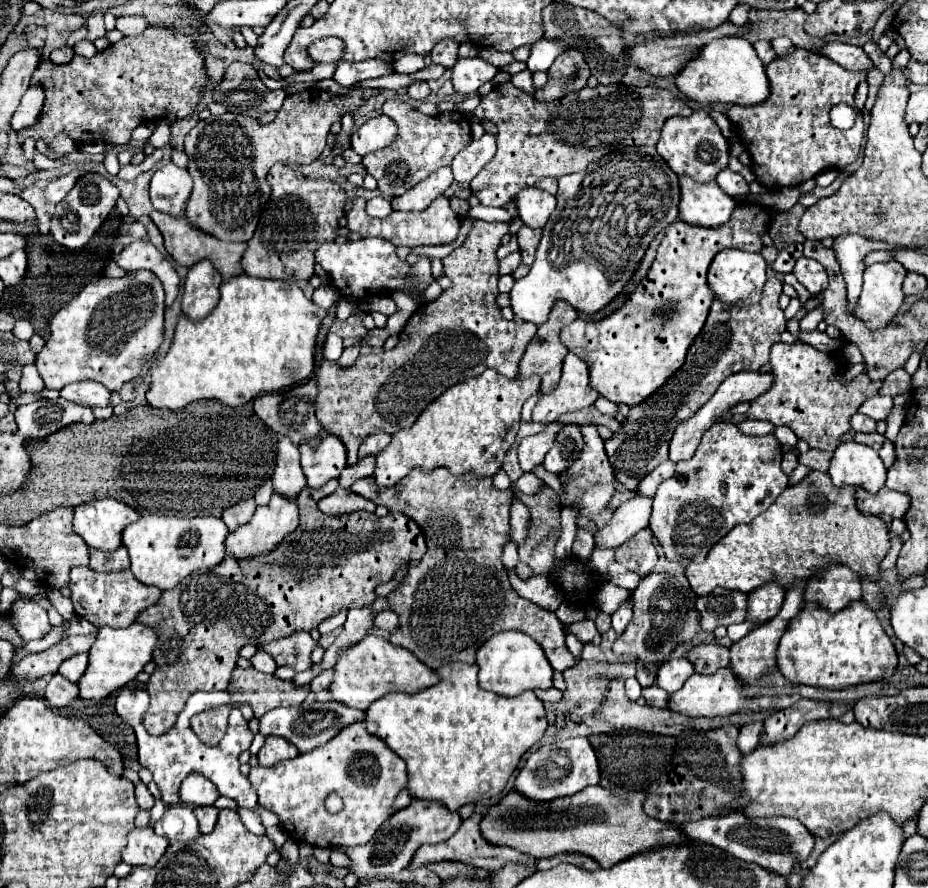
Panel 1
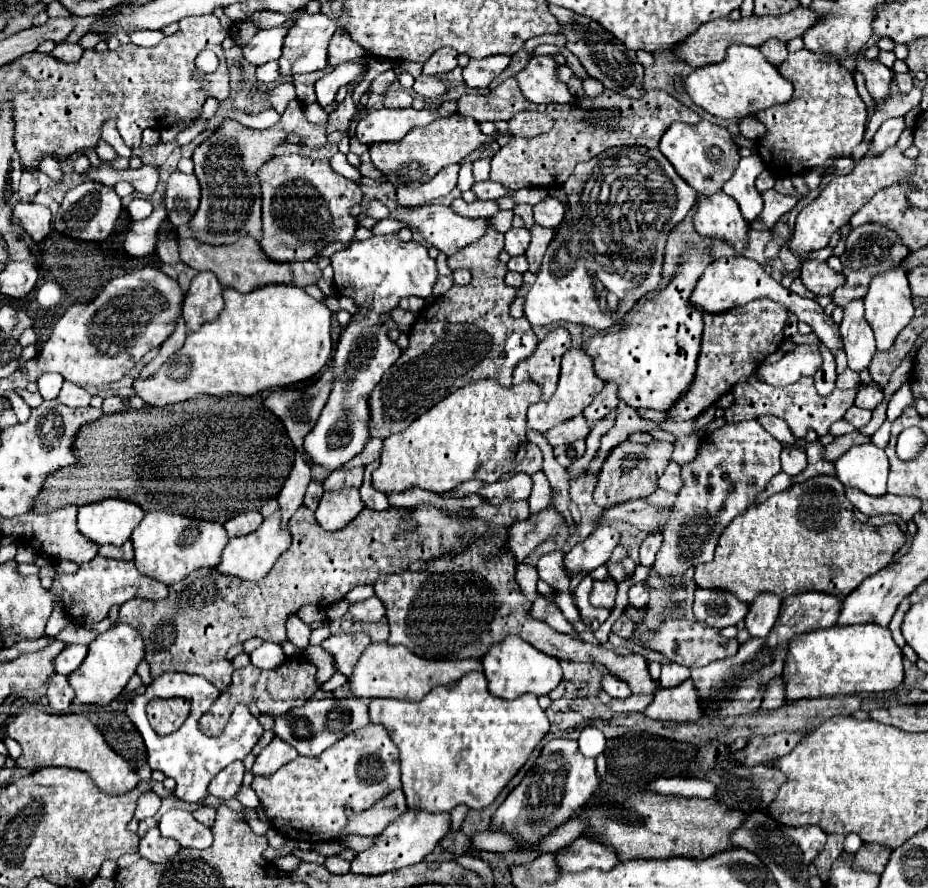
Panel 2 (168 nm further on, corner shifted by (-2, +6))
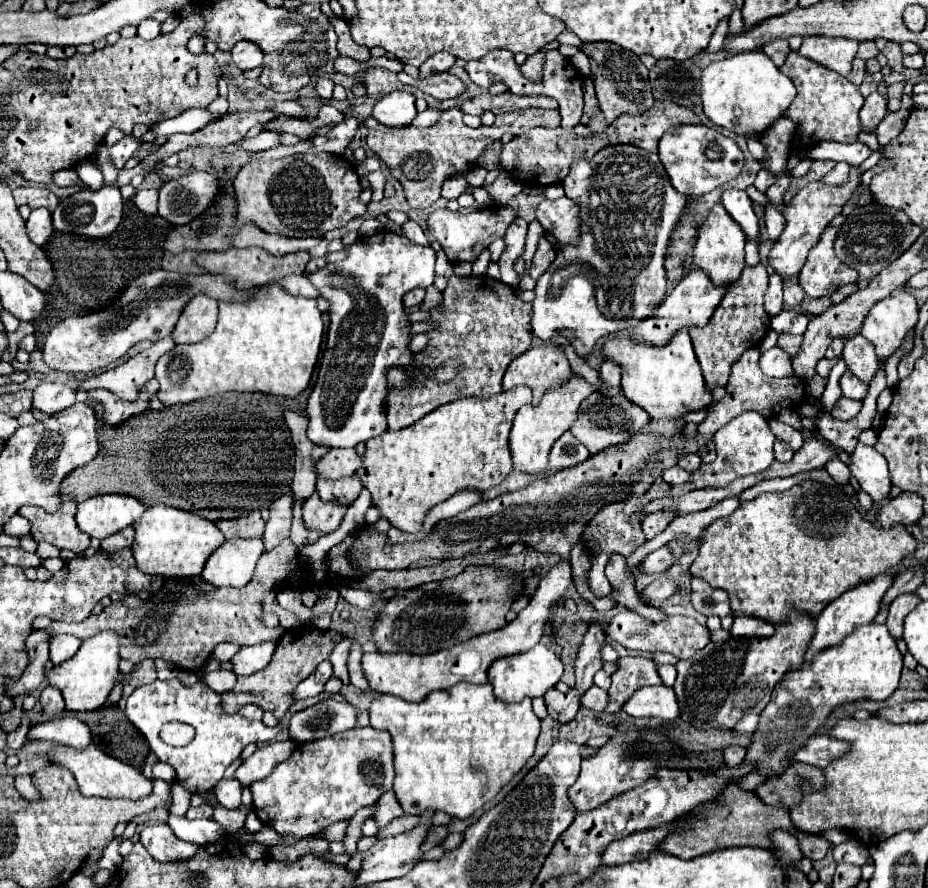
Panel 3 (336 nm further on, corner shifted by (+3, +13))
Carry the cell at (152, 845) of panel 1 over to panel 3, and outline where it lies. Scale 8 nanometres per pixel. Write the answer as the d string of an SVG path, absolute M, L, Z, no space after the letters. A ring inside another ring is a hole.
M167 824L145 826L141 832L141 844L159 862L187 860L197 852L195 844L179 840L177 836L173 836L173 832L169 830Z

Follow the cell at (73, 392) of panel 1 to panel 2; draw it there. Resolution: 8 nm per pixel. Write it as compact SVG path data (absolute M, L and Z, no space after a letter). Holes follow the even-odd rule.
M64 381L56 401L60 401L62 405L68 405L68 407L88 407L90 405L90 393L86 389L82 389L80 385L74 385L74 383L68 383Z

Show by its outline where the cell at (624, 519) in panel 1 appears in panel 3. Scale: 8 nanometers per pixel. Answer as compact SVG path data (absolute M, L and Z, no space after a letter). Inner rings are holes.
M561 558L559 564L555 564L545 578L541 578L537 592L533 594L529 606L517 614L513 622L509 622L505 628L481 634L469 642L455 644L449 650L441 650L427 656L417 656L409 652L397 652L397 654L383 654L383 652L369 652L363 654L361 668L369 682L369 688L381 694L393 694L409 702L421 702L429 692L433 690L445 690L451 688L457 682L471 682L471 684L483 684L487 682L487 668L493 660L501 656L511 656L519 652L527 652L533 648L543 634L543 626L549 620L553 608L557 606L559 598L567 592L567 586L573 582L571 578L571 562Z

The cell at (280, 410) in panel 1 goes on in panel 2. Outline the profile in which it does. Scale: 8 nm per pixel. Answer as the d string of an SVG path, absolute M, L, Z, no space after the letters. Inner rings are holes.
M328 367L328 369L320 375L320 379L314 381L314 383L310 383L310 387L306 387L306 389L282 389L282 391L272 393L270 397L266 397L266 407L268 407L274 415L280 417L280 421L284 423L284 427L286 427L286 431L288 431L288 437L292 439L294 447L304 455L304 461L310 465L310 469L312 469L312 481L324 481L324 479L330 475L330 471L328 471L326 467L320 467L320 465L316 465L314 461L310 461L310 457L308 457L308 455L304 453L304 449L302 449L302 441L304 441L304 437L314 429L314 425L316 425L316 421L318 421L318 417L320 417L320 411L322 411L322 407L324 407L324 403L326 403L326 399L328 399L328 395L330 395L330 387L332 387L332 373L330 373L330 367Z

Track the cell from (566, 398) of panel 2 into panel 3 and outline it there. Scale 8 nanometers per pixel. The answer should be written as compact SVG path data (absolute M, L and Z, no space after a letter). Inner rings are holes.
M573 374L569 380L565 380L565 384L561 386L555 386L555 388L549 388L539 406L523 406L515 420L513 420L513 428L511 428L511 434L509 434L509 448L511 448L511 454L513 454L513 468L521 470L521 472L529 472L529 474L535 474L535 472L543 472L547 466L549 466L549 450L553 446L553 442L571 428L573 420L577 420L577 410L579 410L579 404L591 394L595 392L597 388L593 384L589 384L583 376L577 376Z

